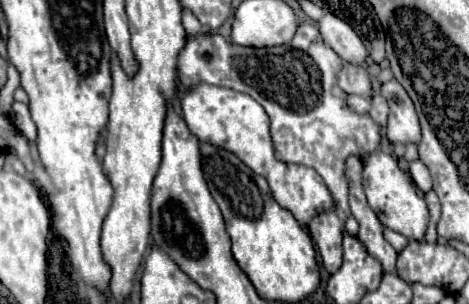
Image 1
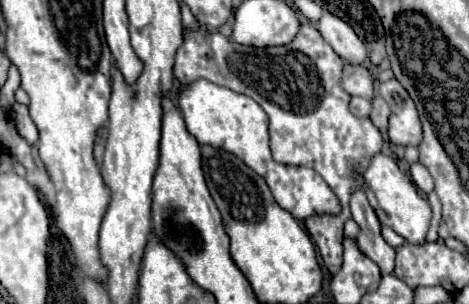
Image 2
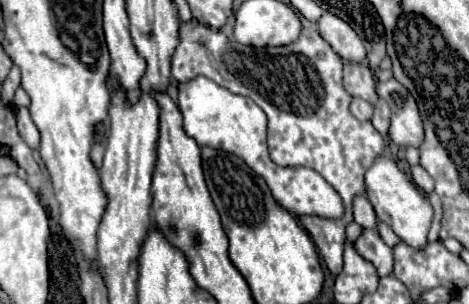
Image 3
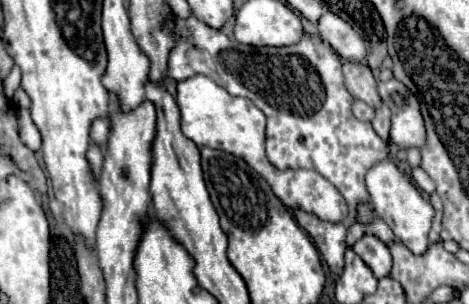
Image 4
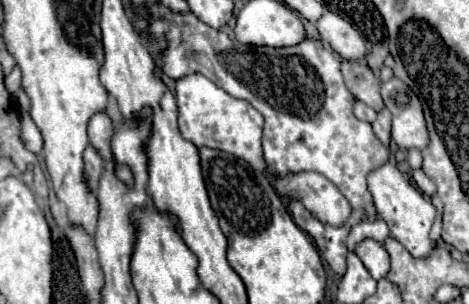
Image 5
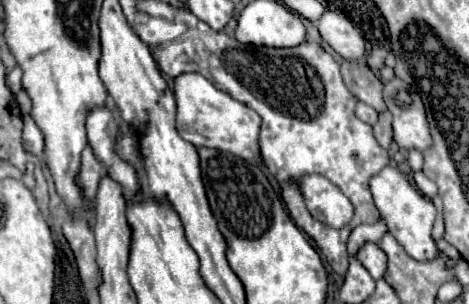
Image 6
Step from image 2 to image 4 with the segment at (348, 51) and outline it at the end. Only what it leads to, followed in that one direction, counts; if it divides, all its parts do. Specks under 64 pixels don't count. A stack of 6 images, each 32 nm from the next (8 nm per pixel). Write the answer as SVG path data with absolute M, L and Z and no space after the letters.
M332 12L322 14L322 18L318 20L318 32L340 54L340 58L350 62L362 62L366 58L362 38L340 16Z

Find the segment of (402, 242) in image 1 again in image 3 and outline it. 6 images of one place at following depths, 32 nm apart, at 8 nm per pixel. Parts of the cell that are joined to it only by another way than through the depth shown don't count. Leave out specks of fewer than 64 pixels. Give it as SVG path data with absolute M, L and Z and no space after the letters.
M380 222L380 224L378 224L378 232L380 232L382 240L384 240L388 246L396 246L396 244L400 244L400 242L402 242L402 240L392 232L392 228L388 228L384 222Z

